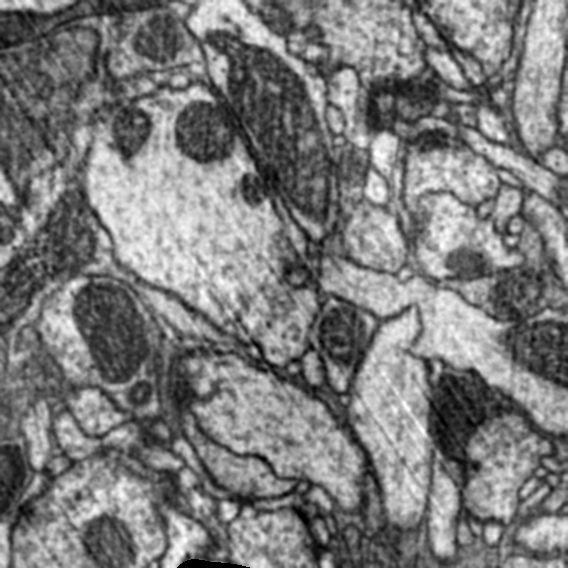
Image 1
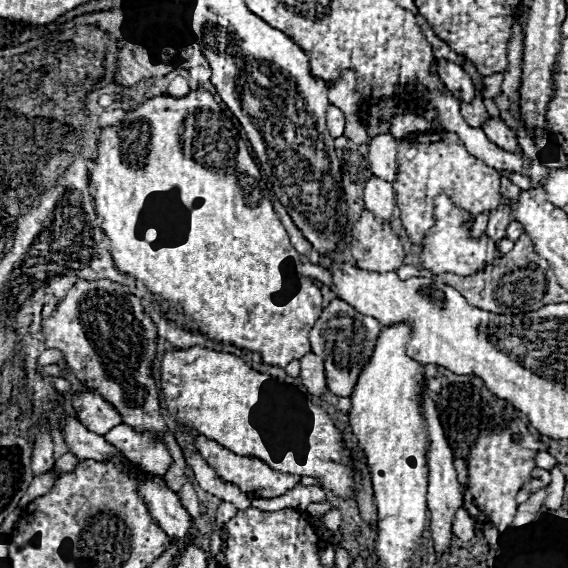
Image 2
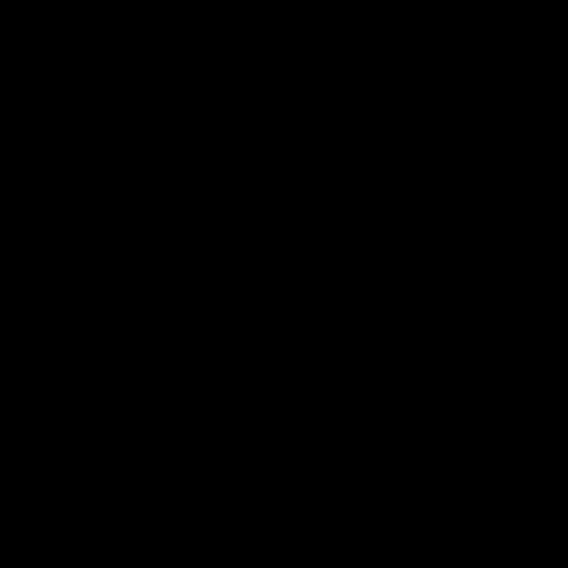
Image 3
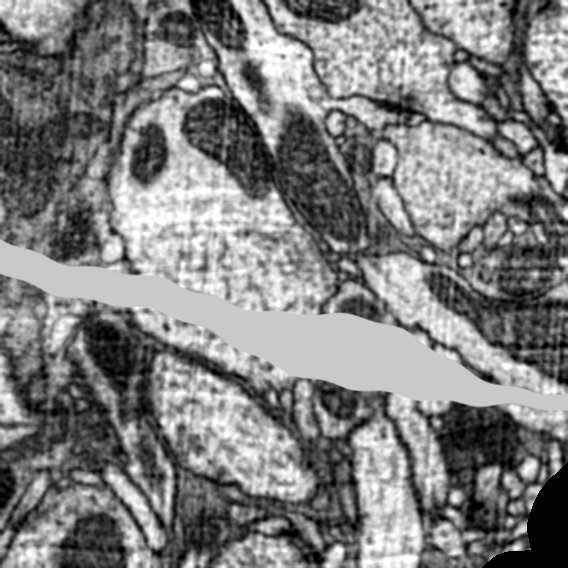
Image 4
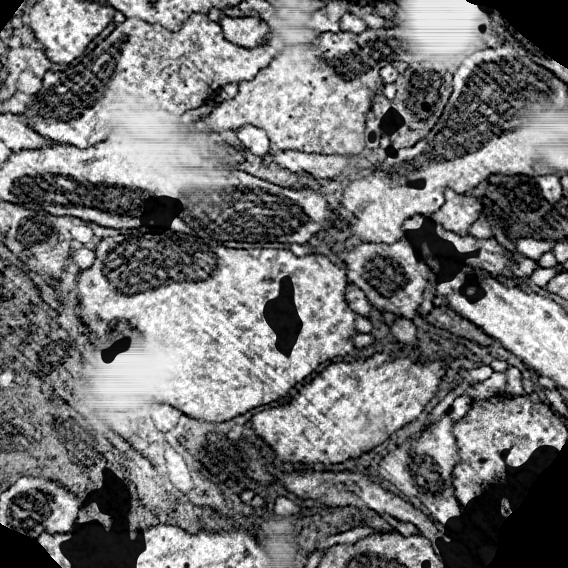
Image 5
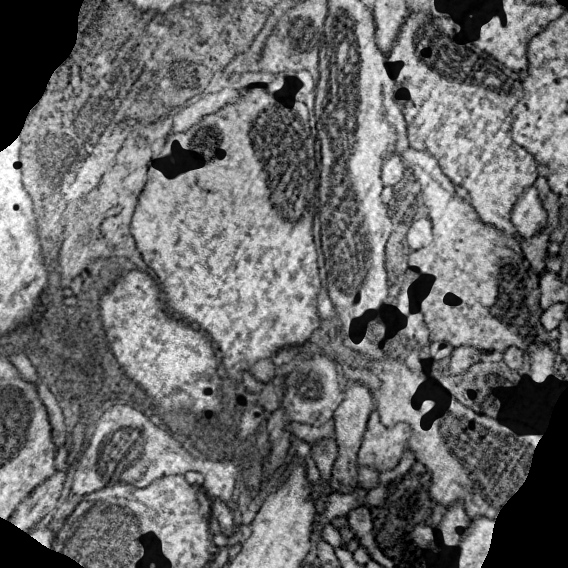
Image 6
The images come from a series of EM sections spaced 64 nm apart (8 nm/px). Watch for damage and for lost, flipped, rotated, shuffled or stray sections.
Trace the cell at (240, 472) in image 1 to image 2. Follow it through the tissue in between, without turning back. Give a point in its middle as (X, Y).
(254, 477)

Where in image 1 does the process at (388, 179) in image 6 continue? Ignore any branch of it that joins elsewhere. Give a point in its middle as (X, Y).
(336, 121)

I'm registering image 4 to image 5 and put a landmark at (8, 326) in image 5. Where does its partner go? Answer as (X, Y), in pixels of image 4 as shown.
(89, 75)

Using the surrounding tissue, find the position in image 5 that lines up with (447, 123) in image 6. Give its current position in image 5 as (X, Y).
(151, 97)

